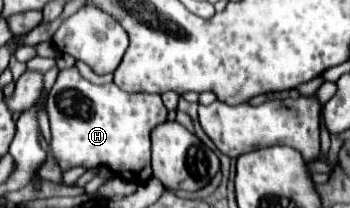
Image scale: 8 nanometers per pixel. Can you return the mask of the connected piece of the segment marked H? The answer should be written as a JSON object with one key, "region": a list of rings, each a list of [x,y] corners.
{"region":[[[70,67],[58,73],[46,109],[52,125],[50,151],[58,159],[62,171],[78,165],[86,169],[104,165],[122,179],[138,185],[152,177],[150,131],[168,117],[168,109],[160,95],[126,93],[114,83],[94,85],[86,81],[76,67]]]}

